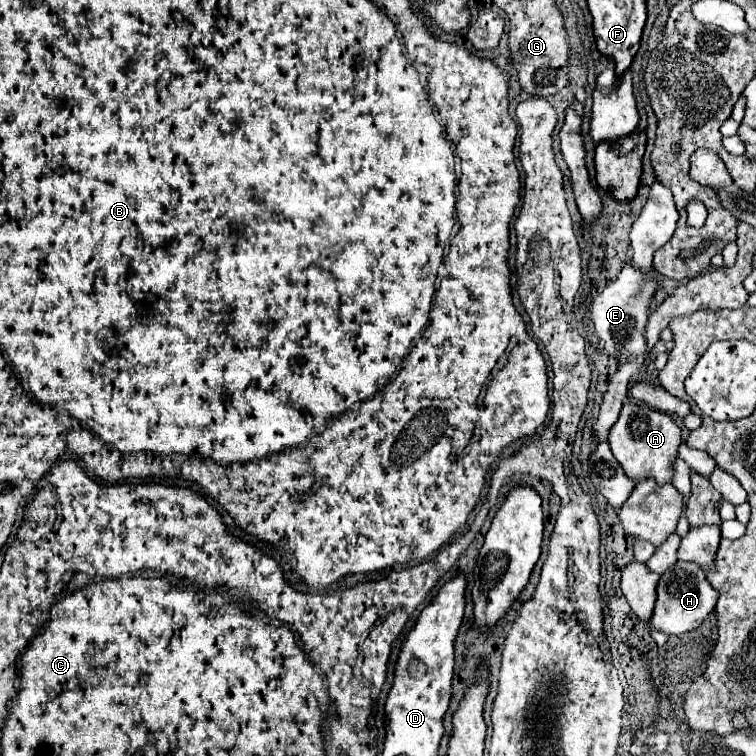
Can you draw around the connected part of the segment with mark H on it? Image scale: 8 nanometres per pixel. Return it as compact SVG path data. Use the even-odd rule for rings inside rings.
M677 561L669 567L657 583L657 603L651 617L651 625L657 631L667 635L683 635L691 629L697 629L703 619L715 609L717 591L709 585L703 569L693 561Z

